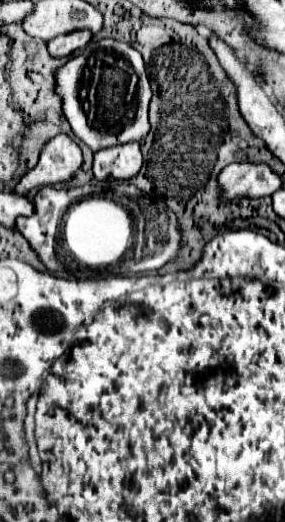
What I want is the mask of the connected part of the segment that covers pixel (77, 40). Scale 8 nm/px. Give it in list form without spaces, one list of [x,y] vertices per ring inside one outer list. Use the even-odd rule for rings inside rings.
[[[78,29],[78,31],[66,33],[66,35],[58,35],[48,41],[48,53],[52,57],[68,57],[76,49],[84,47],[90,41],[90,37],[92,37],[92,33],[88,29]]]

